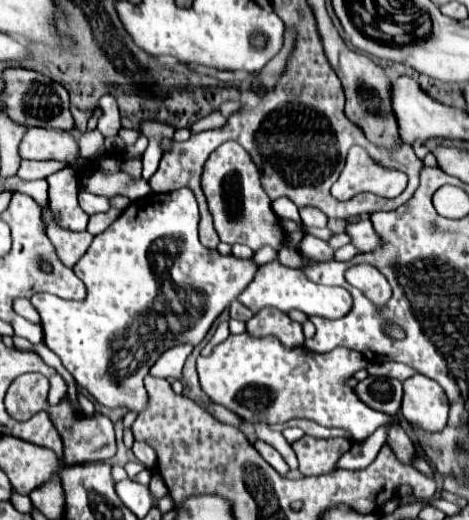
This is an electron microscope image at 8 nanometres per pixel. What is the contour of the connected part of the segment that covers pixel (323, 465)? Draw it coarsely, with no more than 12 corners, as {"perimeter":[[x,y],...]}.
{"perimeter":[[304,435],[292,443],[302,475],[336,469],[348,439]]}

